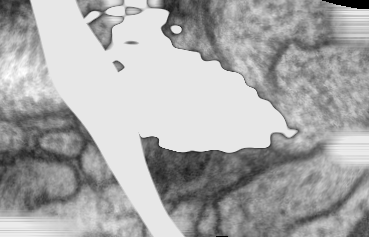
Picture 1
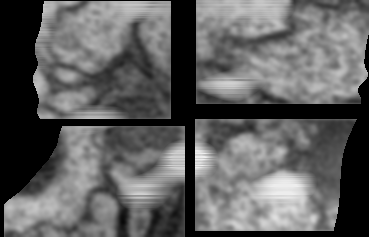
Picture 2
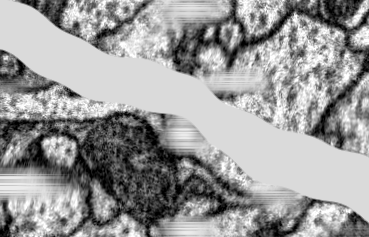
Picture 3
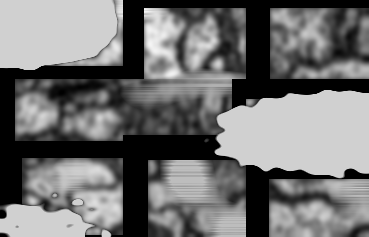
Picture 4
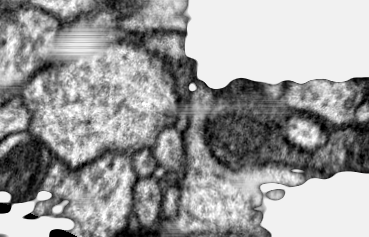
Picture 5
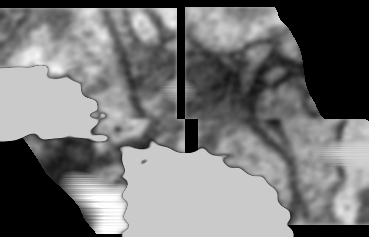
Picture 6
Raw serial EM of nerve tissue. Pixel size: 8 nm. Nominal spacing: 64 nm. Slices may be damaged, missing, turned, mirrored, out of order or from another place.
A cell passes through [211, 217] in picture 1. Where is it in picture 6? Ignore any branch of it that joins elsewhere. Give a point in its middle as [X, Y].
[270, 76]

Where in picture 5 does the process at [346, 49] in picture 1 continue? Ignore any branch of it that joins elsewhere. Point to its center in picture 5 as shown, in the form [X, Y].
[117, 100]

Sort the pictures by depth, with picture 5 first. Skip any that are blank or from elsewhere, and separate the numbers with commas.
5, 3, 6, 2, 1, 4

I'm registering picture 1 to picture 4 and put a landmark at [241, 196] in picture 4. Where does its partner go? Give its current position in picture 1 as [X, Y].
[232, 189]

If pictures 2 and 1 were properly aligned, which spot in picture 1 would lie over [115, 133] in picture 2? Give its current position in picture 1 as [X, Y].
[163, 183]

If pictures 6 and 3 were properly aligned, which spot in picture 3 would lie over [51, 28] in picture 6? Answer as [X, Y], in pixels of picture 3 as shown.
[42, 83]

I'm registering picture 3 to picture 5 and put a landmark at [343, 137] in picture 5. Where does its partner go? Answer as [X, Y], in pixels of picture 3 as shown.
[16, 152]

